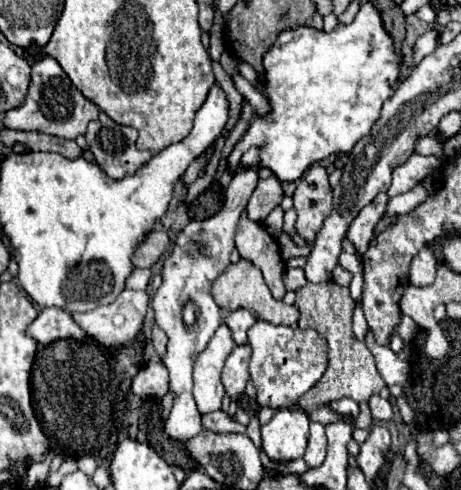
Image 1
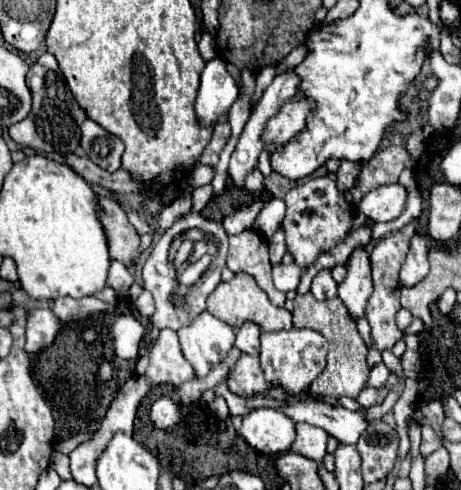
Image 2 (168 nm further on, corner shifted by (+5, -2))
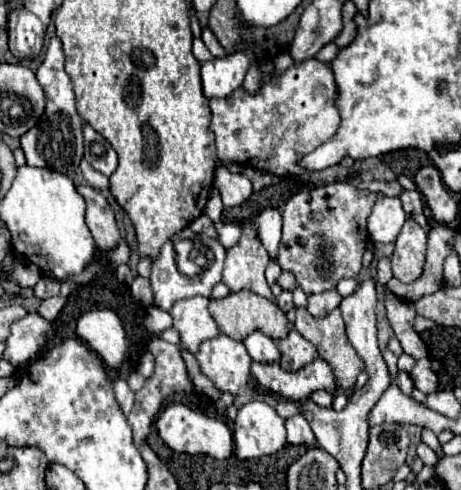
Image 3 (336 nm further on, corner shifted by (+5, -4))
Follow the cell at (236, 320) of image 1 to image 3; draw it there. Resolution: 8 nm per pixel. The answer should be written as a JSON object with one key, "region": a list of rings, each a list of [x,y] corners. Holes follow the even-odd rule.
{"region":[[[255,330],[253,334],[249,334],[243,340],[243,344],[245,344],[249,356],[255,362],[267,364],[267,362],[277,362],[279,360],[279,350],[277,350],[275,342],[269,336],[265,336],[263,332],[259,332],[259,330]]]}

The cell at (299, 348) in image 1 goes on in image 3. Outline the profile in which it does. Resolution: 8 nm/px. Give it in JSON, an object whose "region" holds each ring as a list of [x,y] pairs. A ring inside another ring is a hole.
{"region":[[[291,330],[287,338],[277,340],[277,348],[281,352],[281,368],[289,372],[297,372],[299,368],[311,364],[311,360],[317,358],[317,348],[307,342],[297,330]]]}

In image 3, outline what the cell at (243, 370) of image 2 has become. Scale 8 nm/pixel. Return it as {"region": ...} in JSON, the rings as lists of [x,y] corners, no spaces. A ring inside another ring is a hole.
{"region":[[[321,358],[301,368],[299,372],[287,372],[277,362],[275,364],[253,362],[251,378],[261,388],[267,388],[275,394],[281,394],[285,398],[295,398],[295,400],[305,400],[313,390],[319,390],[319,388],[325,388],[325,390],[337,388],[331,366]]]}

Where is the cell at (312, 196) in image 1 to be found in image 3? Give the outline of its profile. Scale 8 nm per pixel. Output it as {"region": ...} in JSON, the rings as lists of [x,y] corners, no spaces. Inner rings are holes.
{"region":[[[333,182],[309,192],[297,192],[283,204],[283,238],[277,258],[283,270],[293,272],[297,286],[303,288],[305,294],[331,290],[341,278],[359,276],[363,250],[369,242],[367,216],[373,204],[373,192],[357,190],[347,182]]]}

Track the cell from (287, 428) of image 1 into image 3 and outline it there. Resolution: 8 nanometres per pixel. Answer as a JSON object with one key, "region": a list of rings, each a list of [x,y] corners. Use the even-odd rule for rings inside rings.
{"region":[[[249,402],[235,418],[235,456],[253,460],[271,456],[285,446],[285,420],[265,402]]]}

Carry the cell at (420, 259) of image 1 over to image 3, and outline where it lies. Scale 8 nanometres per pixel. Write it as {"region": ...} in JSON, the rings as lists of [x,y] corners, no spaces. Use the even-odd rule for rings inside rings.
{"region":[[[407,220],[395,242],[393,252],[393,276],[401,282],[415,282],[423,274],[425,266],[427,232],[413,220]]]}

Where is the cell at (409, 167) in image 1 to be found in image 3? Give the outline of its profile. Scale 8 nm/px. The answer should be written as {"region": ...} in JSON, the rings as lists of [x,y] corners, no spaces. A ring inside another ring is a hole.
{"region":[[[381,196],[373,204],[371,216],[367,220],[367,230],[373,242],[389,244],[395,242],[399,236],[403,224],[407,220],[407,214],[401,206],[401,200],[395,196]]]}

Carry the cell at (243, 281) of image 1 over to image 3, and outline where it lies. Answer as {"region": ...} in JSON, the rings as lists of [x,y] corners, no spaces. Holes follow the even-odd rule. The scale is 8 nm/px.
{"region":[[[243,288],[239,292],[231,292],[229,296],[225,296],[221,300],[211,298],[209,300],[209,312],[211,312],[213,320],[217,322],[219,330],[223,334],[231,336],[233,340],[243,340],[245,336],[249,336],[255,330],[261,330],[263,334],[271,336],[273,340],[279,340],[279,338],[287,336],[287,332],[291,330],[291,324],[289,324],[285,312],[275,302],[271,302],[271,300],[267,300],[267,298],[251,292],[247,288]]]}

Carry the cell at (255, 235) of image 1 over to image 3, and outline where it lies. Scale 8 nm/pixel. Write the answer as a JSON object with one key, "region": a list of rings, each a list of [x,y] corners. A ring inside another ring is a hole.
{"region":[[[245,224],[239,242],[227,250],[223,282],[229,286],[231,292],[249,288],[269,300],[275,300],[265,280],[267,262],[269,262],[269,254],[263,248],[257,232],[249,224]]]}

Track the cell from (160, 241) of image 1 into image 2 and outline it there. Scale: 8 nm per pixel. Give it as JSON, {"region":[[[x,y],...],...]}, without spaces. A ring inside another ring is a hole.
{"region":[[[99,196],[97,212],[107,236],[109,256],[123,264],[139,258],[139,236],[133,224],[127,220],[127,214],[123,212],[123,208],[115,200],[107,196]]]}

